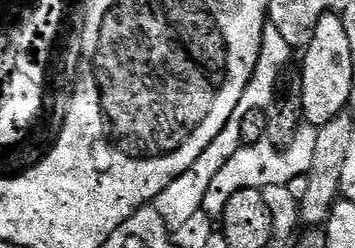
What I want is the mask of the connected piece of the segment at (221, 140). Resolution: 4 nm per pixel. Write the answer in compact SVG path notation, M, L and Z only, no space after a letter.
M269 23L264 25L261 55L257 55L253 75L241 95L241 103L237 103L237 107L233 111L229 123L225 123L221 135L217 135L217 139L213 139L213 143L209 143L209 147L205 147L205 151L201 151L197 163L193 163L193 167L189 171L177 175L177 179L173 179L173 183L169 183L169 187L165 187L165 191L161 191L161 195L155 197L153 208L159 212L161 219L165 219L168 230L174 231L177 227L181 227L181 223L186 223L190 217L197 215L199 209L202 209L205 203L205 191L209 191L209 183L213 183L217 171L221 171L221 167L225 167L225 163L229 163L232 155L241 148L239 136L243 133L243 116L246 113L255 113L258 109L259 112L265 111L270 107L272 101L276 100L277 90L280 88L279 76L282 75L283 68L290 63L291 56L293 56L292 47L289 43L285 43L285 39L277 32L277 27L273 27Z

